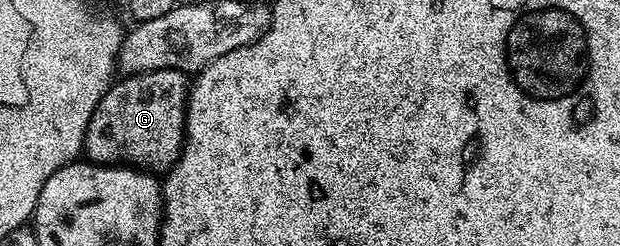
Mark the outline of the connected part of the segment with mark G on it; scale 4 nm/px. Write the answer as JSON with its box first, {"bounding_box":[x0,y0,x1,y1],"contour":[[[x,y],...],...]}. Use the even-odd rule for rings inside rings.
{"bounding_box":[82,69,188,175],"contour":[[[161,69],[147,73],[131,73],[115,80],[110,90],[100,99],[88,123],[82,144],[85,160],[96,165],[129,163],[135,169],[165,175],[182,155],[182,142],[186,139],[186,98],[188,77],[178,69]]]}

